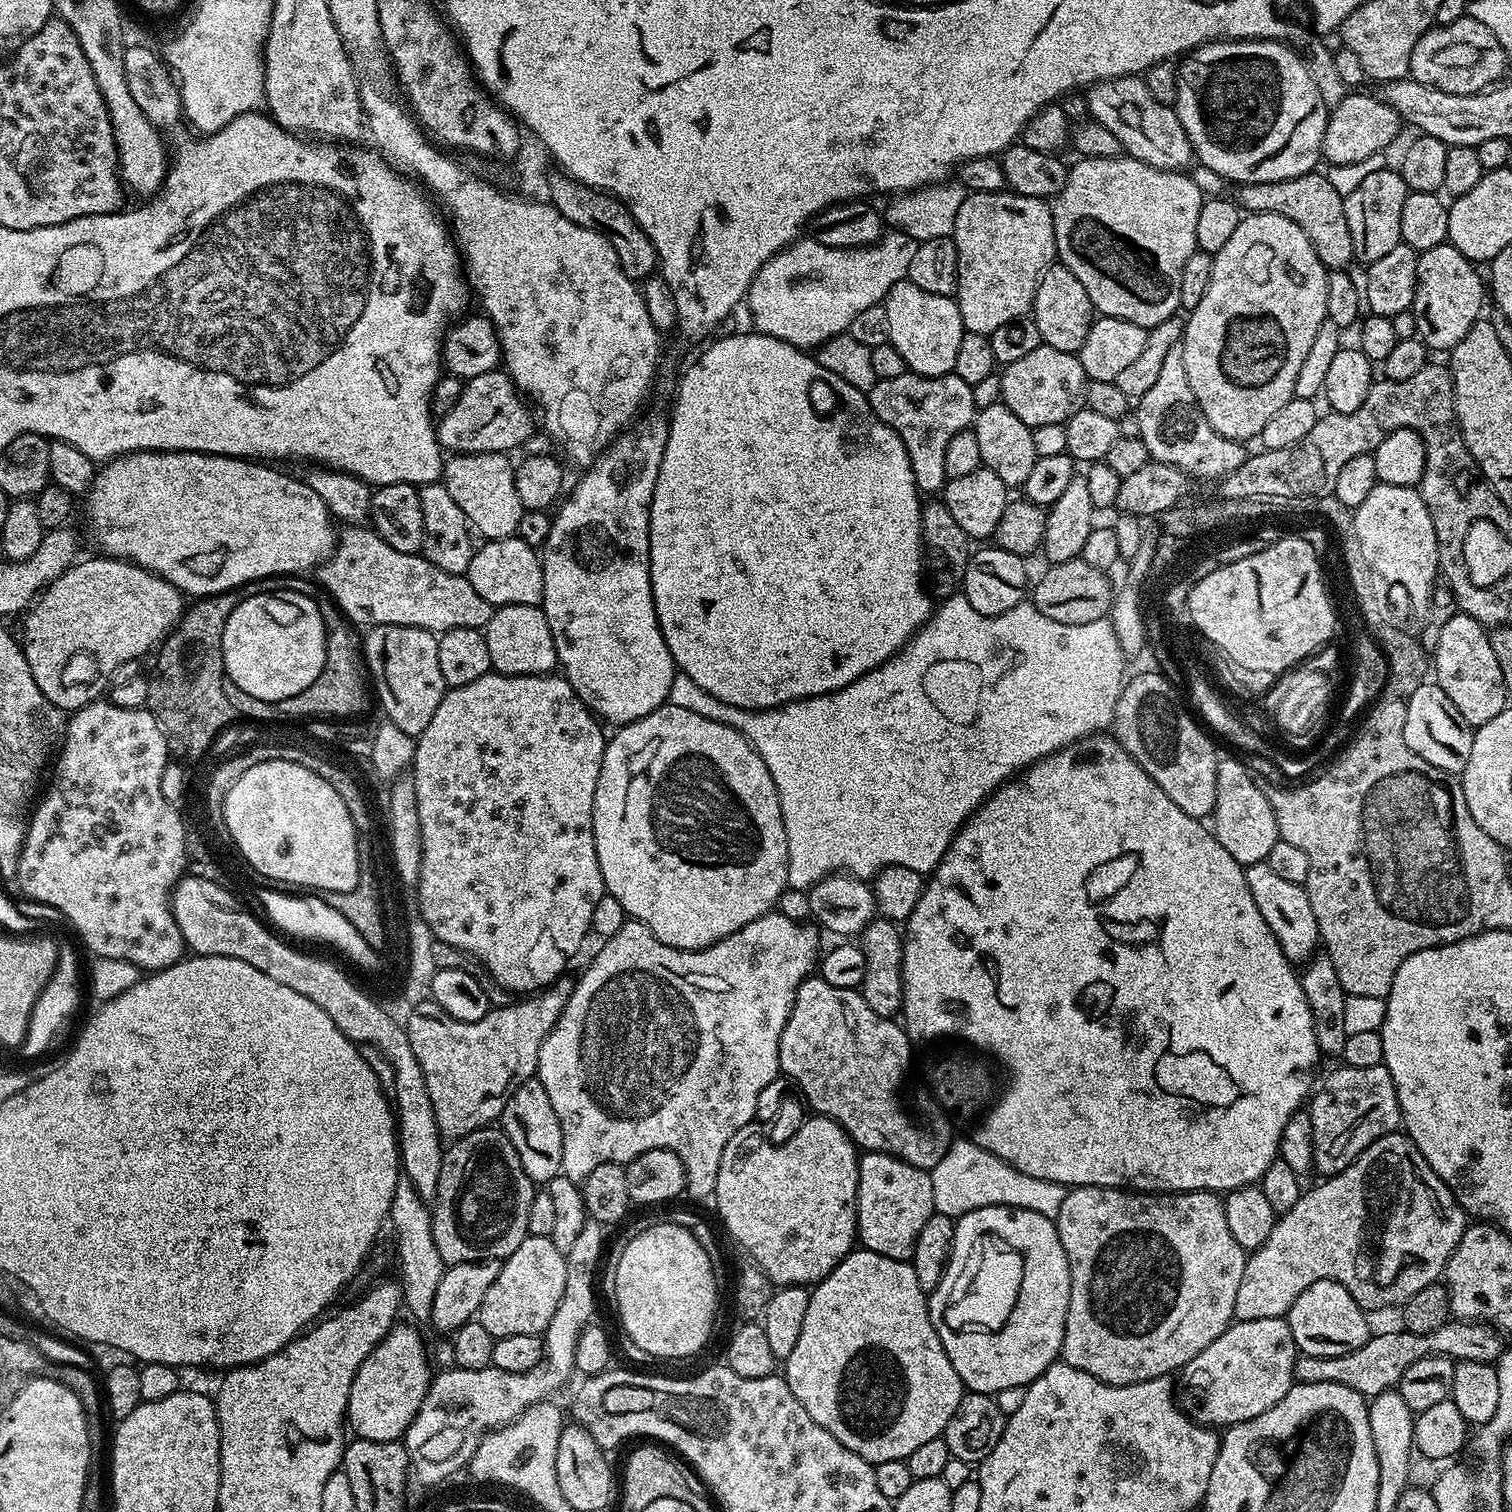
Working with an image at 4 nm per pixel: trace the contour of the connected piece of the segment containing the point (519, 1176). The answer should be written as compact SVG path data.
M499 1127L479 1128L445 1147L442 1171L438 1173L438 1194L431 1205L433 1240L445 1265L465 1264L475 1260L504 1261L528 1236L526 1218L530 1215L530 1202L534 1202L537 1185L522 1170L518 1150Z

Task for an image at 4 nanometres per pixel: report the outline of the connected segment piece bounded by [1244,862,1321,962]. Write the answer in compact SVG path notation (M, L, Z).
M1265 862L1250 864L1245 867L1246 886L1250 886L1250 894L1254 894L1254 903L1262 913L1266 926L1278 938L1278 946L1282 946L1282 954L1293 962L1307 962L1317 951L1321 943L1318 922L1314 922L1314 910L1310 910L1310 898L1305 885L1285 882L1284 879Z

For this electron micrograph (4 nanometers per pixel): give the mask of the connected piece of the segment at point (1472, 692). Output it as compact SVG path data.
M1457 614L1446 622L1446 626L1442 626L1442 634L1438 634L1438 646L1434 650L1434 683L1444 691L1446 698L1450 698L1450 702L1454 702L1458 714L1462 714L1462 718L1473 726L1490 722L1490 718L1498 718L1510 700L1502 678L1502 666L1498 666L1498 657L1494 655L1494 646L1490 646L1488 634L1489 629L1485 625L1469 616Z

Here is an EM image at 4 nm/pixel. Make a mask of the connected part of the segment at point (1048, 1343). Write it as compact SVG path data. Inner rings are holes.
M986 1206L982 1210L970 1210L965 1216L959 1217L955 1225L952 1252L948 1255L944 1276L939 1286L928 1296L930 1322L938 1338L942 1338L950 1366L958 1370L958 1378L962 1378L967 1391L1000 1394L996 1392L1008 1392L1011 1388L1023 1389L1057 1363L1064 1337L1066 1314L1070 1306L1070 1266L1066 1250L1062 1250L1056 1225L1050 1218L1034 1214L1034 1210L1010 1206ZM984 1232L996 1232L1000 1240L1008 1240L1004 1248L1020 1248L1020 1252L1028 1256L1028 1268L1024 1268L1024 1292L1020 1292L1020 1304L1016 1304L1016 1312L1012 1312L1012 1320L1008 1320L1008 1328L1004 1328L1004 1332L984 1332L984 1328L972 1328L972 1324L968 1324L968 1328L960 1328L960 1300L972 1300L972 1296L964 1296L964 1288L972 1288L972 1284L968 1284L968 1276L972 1276L972 1272L984 1272L984 1264L980 1264L980 1260L984 1260L984 1248L980 1248L980 1240L988 1240Z

